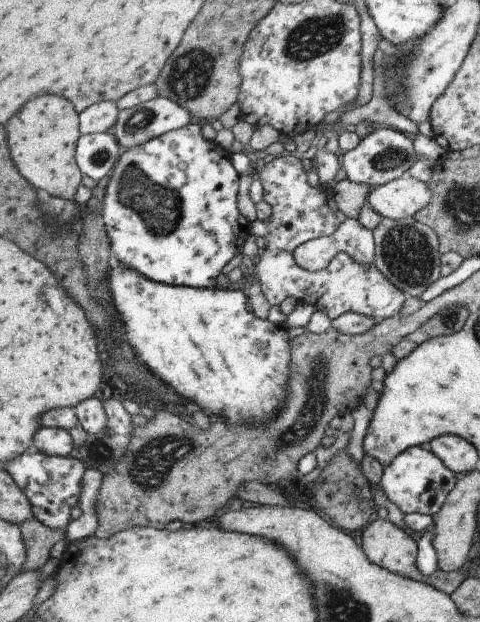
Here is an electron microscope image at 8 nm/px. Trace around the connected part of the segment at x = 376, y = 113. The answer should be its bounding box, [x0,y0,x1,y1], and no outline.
[338,47,418,134]

